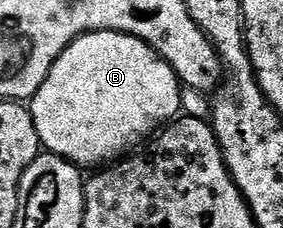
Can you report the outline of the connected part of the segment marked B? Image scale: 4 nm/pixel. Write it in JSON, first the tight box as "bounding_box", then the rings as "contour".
{"bounding_box":[28,30,182,168],"contour":[[[92,30],[74,39],[56,64],[52,64],[48,80],[29,99],[28,109],[34,117],[39,143],[49,153],[59,154],[79,168],[102,168],[141,147],[167,123],[177,119],[182,109],[182,89],[174,69],[146,42],[131,34]]]}

